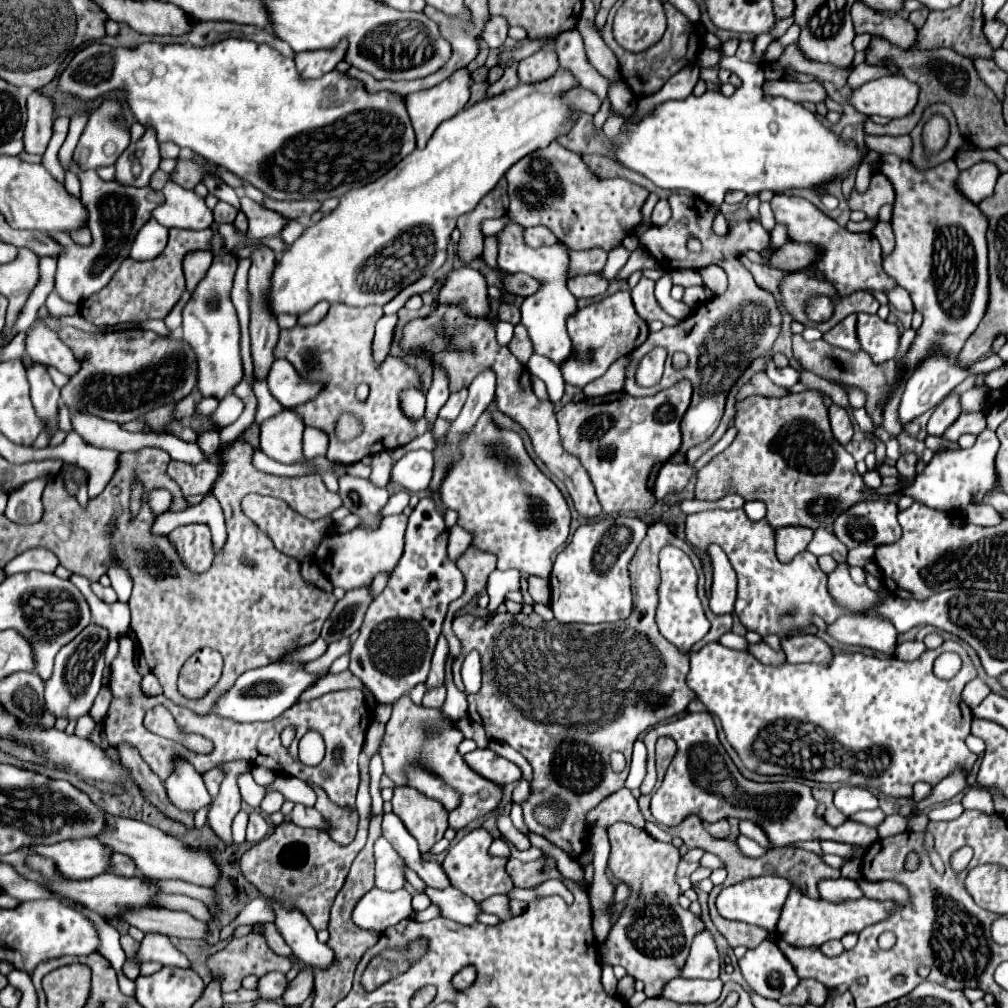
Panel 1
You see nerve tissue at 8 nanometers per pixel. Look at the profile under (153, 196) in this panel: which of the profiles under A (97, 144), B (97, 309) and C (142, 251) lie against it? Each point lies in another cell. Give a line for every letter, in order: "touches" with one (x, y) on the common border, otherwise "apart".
A: touches (82, 171)
B: touches (106, 284)
C: touches (135, 237)

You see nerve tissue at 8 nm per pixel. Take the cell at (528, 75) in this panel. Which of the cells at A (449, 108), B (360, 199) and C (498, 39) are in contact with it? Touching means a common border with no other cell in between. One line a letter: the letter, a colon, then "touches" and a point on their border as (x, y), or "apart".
A: apart
B: touches (539, 80)
C: apart

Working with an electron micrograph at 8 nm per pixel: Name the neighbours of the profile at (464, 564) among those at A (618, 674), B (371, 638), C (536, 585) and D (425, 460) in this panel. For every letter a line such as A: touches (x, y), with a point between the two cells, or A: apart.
A: touches (456, 638)
B: touches (456, 598)
C: apart
D: apart

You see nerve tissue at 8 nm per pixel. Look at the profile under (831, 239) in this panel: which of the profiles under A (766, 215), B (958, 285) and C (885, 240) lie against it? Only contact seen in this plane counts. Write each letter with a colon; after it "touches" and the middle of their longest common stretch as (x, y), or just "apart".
A: touches (773, 211)
B: touches (887, 273)
C: touches (878, 241)

